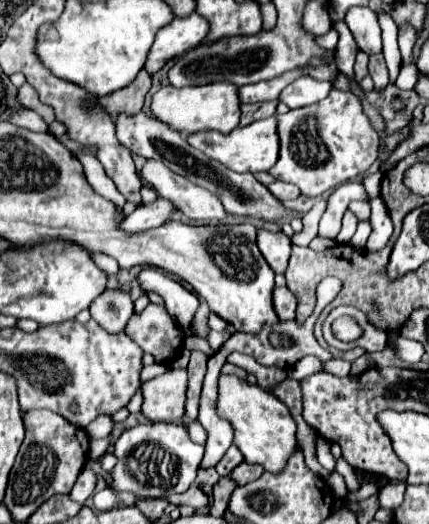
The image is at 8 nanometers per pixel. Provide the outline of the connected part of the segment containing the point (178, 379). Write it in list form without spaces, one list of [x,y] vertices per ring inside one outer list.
[[[169,369],[165,375],[143,383],[141,415],[151,423],[177,423],[185,413],[187,371]]]

